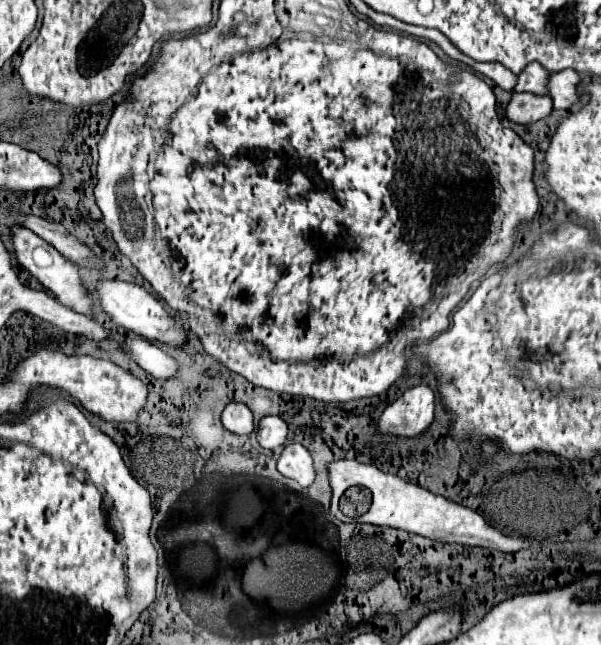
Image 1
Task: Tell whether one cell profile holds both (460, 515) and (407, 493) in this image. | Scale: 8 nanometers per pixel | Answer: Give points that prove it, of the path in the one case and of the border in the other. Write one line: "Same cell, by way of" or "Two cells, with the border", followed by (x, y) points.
Same cell, by way of (435, 504)

